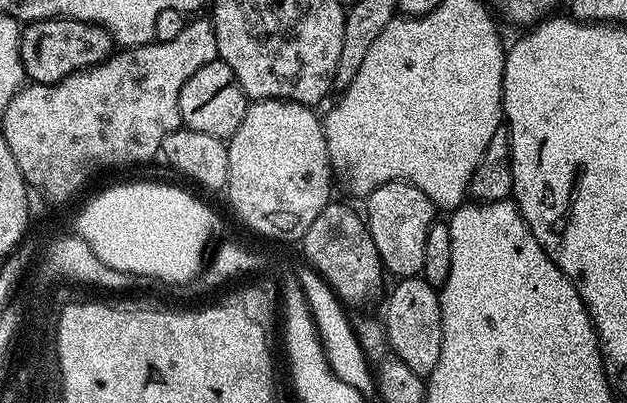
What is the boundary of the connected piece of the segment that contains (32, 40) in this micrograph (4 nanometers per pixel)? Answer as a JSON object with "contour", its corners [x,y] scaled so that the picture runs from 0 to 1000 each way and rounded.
{"contour":[[[77,47],[48,55],[32,89],[32,141],[41,189],[57,211],[93,211],[107,191],[159,161],[179,139],[180,87],[147,52]]]}

